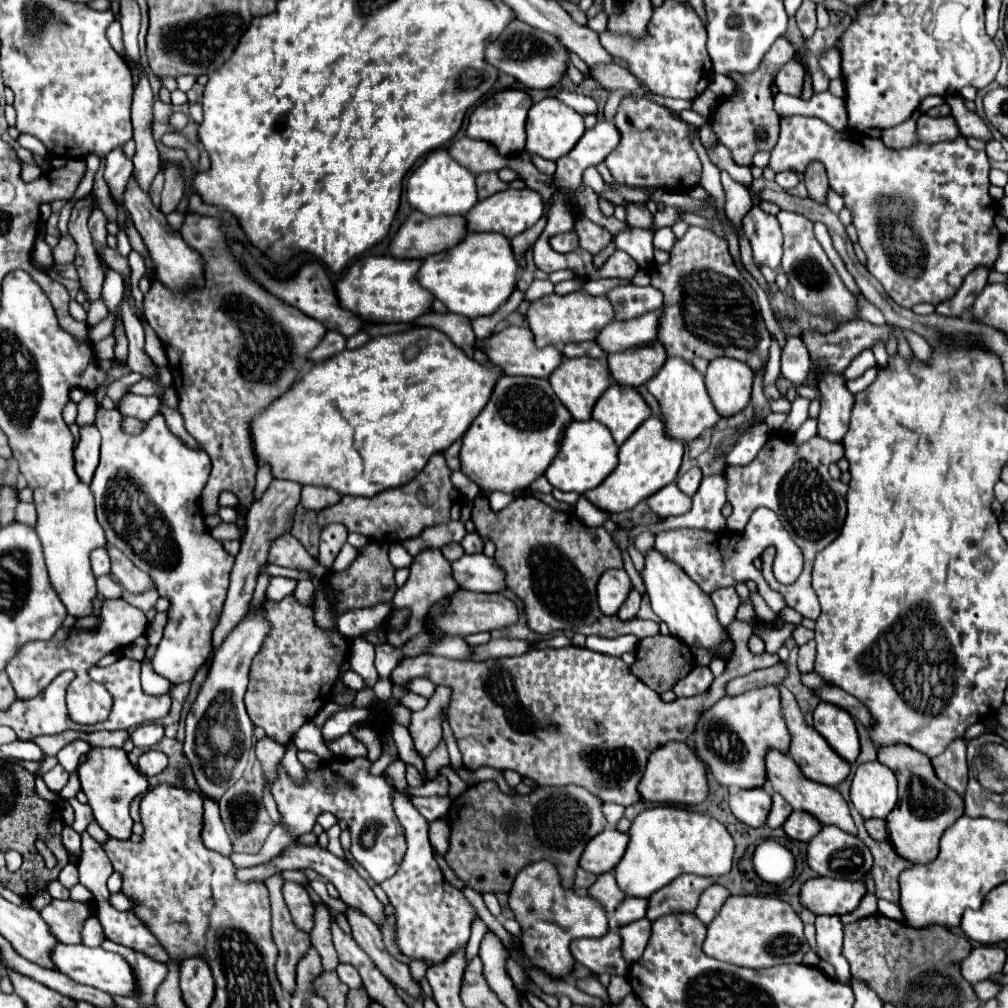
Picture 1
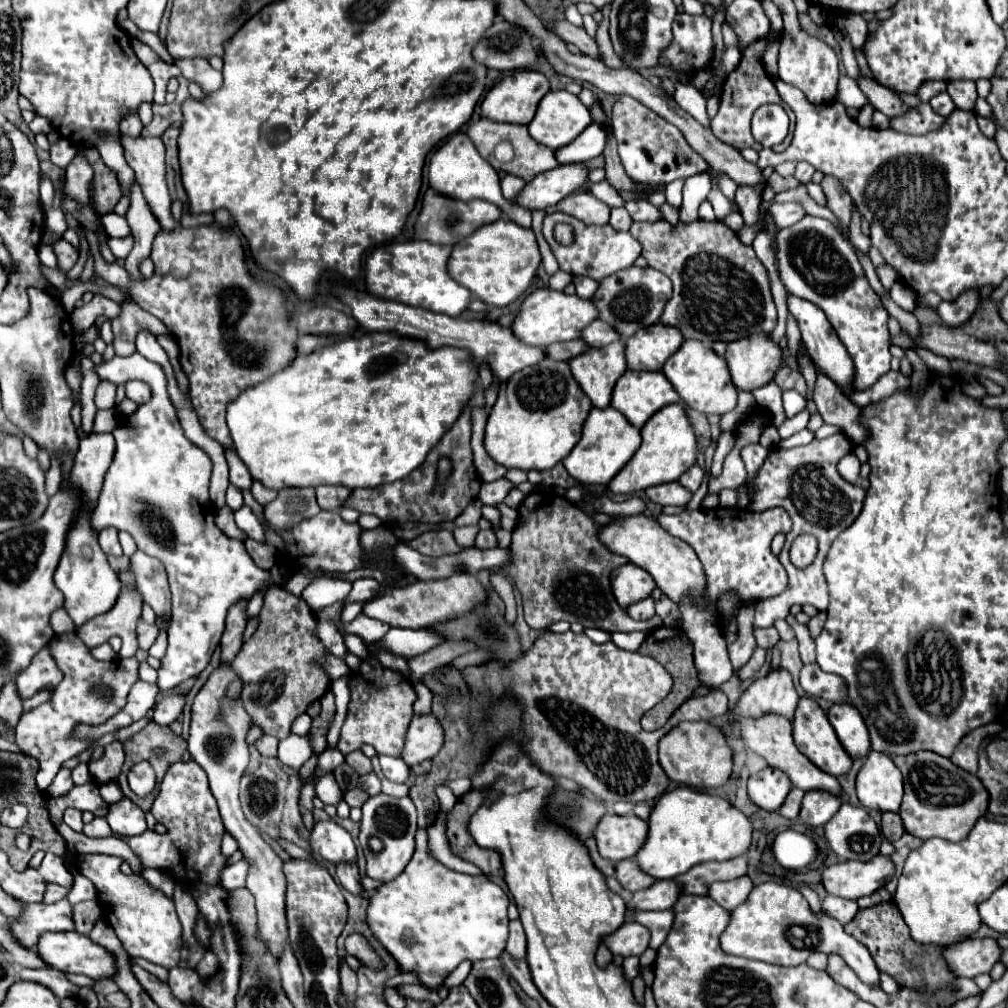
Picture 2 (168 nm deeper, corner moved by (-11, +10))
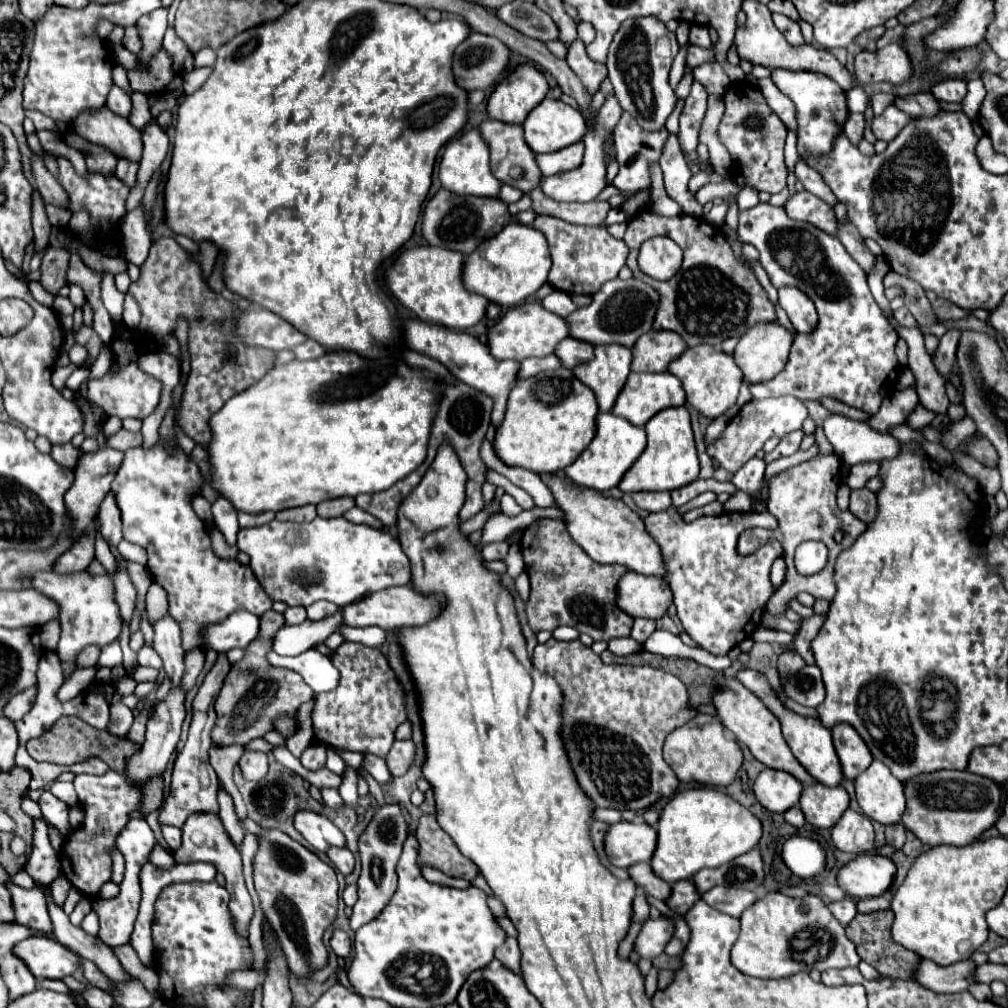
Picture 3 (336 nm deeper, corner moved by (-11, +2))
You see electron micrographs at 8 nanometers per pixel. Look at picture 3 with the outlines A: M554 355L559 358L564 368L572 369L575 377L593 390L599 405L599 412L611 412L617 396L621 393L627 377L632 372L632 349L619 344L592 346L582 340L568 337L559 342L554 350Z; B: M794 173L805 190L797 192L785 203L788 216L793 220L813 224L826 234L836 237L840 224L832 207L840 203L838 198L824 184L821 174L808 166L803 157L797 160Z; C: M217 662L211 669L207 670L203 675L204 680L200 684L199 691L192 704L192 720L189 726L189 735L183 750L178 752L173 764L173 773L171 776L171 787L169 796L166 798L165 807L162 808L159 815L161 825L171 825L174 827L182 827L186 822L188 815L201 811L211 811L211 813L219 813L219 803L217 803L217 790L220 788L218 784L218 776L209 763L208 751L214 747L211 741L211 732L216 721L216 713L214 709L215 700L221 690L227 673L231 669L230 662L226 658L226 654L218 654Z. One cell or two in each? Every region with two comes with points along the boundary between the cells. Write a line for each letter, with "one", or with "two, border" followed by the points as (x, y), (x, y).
A: two, border (594, 346), (591, 359), (571, 368)
B: two, border (805, 190), (807, 189), (814, 193), (831, 207)
C: one

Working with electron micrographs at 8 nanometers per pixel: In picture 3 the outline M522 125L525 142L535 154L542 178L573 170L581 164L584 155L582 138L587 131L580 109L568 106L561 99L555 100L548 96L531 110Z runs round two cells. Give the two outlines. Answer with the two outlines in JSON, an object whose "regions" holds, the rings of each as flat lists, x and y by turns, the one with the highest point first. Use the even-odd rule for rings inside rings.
{"regions":[[[551,96,546,97,538,106,535,106,522,125,525,142,534,154,554,153,556,150,566,149,567,146,582,141,587,132,582,111,568,106,561,99,555,100]],[[583,141,569,145,566,149,554,153,535,154,535,161,542,178,548,178,560,172,567,172,581,164,584,155]]]}

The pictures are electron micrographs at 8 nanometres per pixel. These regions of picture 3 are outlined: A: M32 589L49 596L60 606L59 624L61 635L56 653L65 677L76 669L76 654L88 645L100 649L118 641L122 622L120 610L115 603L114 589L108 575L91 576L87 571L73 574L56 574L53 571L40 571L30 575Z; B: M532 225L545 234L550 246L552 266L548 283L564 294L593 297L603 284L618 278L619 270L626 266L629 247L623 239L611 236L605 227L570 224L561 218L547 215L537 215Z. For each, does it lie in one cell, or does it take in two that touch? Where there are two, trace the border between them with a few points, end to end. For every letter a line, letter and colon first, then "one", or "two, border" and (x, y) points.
A: one
B: one

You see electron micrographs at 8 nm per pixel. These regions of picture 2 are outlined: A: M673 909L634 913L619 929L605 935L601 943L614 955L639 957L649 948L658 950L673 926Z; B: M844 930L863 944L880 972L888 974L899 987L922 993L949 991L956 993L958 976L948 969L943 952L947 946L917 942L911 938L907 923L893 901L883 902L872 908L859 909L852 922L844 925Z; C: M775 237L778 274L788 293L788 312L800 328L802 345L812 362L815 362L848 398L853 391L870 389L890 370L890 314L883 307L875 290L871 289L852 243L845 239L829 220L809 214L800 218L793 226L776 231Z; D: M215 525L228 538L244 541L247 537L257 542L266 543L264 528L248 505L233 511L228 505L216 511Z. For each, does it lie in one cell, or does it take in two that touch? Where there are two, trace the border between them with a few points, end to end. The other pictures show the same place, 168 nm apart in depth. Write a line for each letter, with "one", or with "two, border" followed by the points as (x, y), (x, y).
A: two, border (632, 919), (644, 925), (648, 930), (648, 946)
B: one
C: two, border (788, 295), (803, 297), (814, 303), (822, 311), (854, 366), (852, 384), (855, 390)
D: two, border (234, 511), (233, 519), (235, 524), (247, 536)

